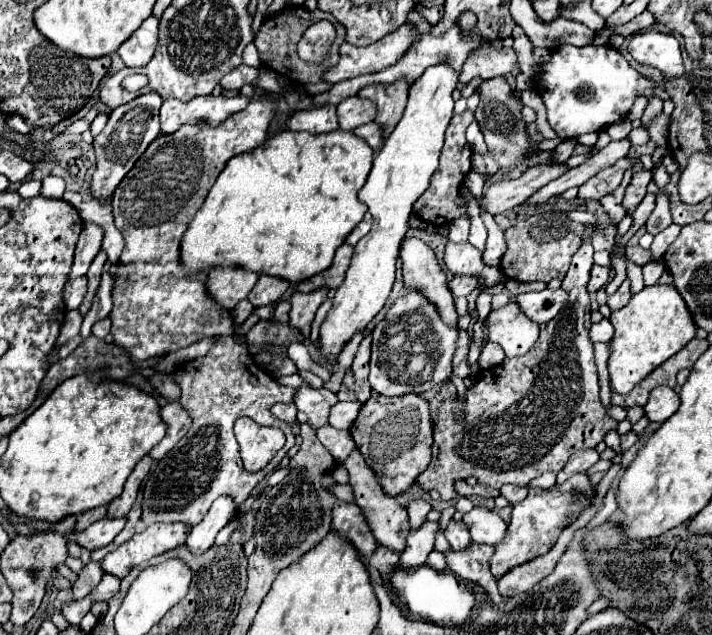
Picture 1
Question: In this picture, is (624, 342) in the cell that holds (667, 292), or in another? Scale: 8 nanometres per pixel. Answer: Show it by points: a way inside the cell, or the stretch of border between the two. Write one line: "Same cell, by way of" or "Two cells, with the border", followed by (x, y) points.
Same cell, by way of (638, 333)

